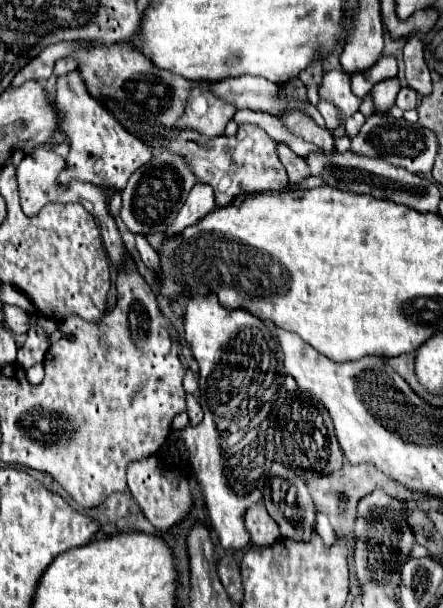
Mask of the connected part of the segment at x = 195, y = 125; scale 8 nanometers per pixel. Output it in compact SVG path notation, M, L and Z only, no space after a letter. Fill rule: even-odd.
M205 91L205 97L209 101L207 111L203 115L197 115L193 111L193 107L187 105L183 115L179 117L177 125L179 127L191 127L191 129L199 131L205 137L219 137L219 135L223 135L227 123L233 119L237 109L235 109L235 105L223 101L221 97L217 97L211 91Z

